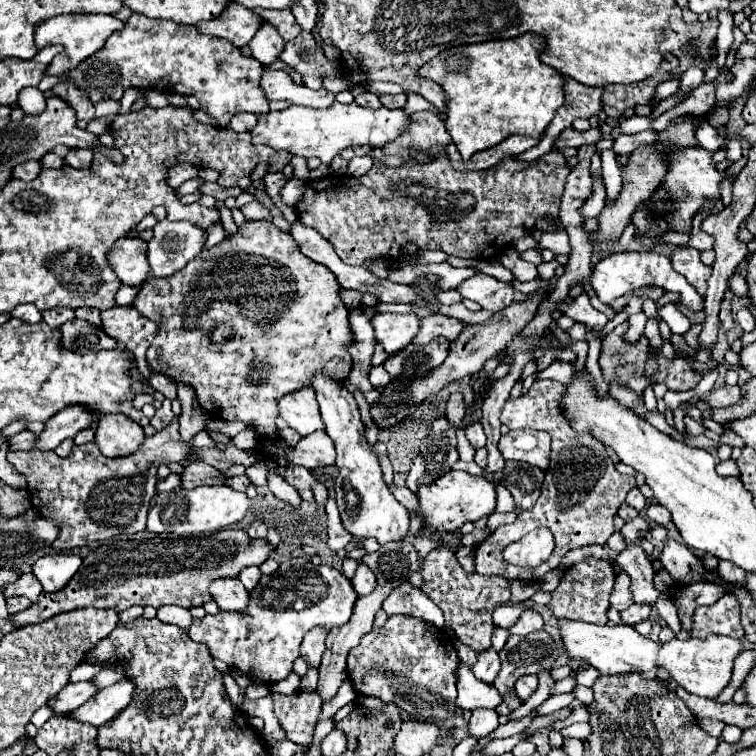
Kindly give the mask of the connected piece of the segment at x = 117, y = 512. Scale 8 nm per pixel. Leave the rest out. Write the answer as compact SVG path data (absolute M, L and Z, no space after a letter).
M177 418L155 436L145 438L137 452L121 458L107 458L99 452L95 442L73 446L67 458L57 456L53 450L27 450L7 452L9 464L25 474L33 508L39 516L59 524L59 536L53 542L55 550L69 550L87 546L95 540L107 540L117 534L135 534L145 530L145 518L157 484L157 466L167 462L183 462L191 446L181 442Z

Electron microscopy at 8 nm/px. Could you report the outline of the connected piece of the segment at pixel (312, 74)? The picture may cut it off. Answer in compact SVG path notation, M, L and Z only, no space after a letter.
M301 32L295 40L287 42L281 52L281 60L293 66L303 76L303 82L313 90L321 88L325 78L341 76L339 62L329 62L311 32Z

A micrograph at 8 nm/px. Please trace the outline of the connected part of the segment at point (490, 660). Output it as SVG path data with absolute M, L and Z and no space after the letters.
M489 648L489 650L485 650L485 652L479 654L479 658L477 658L477 662L475 662L475 666L473 666L471 670L473 670L473 674L475 674L479 680L483 680L483 682L487 682L487 684L493 684L495 676L499 674L499 668L501 668L499 654Z

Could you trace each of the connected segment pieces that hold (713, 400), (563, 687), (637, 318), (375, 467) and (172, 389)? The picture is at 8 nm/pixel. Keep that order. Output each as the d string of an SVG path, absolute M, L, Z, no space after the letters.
M723 386L723 388L713 390L711 394L707 394L705 400L711 404L711 408L737 404L741 400L741 388L739 386Z
M581 664L577 670L573 670L567 678L563 678L563 680L559 680L559 682L555 682L555 688L553 688L553 692L551 694L561 694L561 692L571 692L573 688L575 688L575 674L579 672L579 670L585 670L585 668L589 668L587 664Z
M639 312L639 314L629 316L627 322L629 322L629 330L627 330L625 338L627 338L629 342L637 342L637 340L641 338L641 334L643 334L643 328L645 328L645 322L647 322L647 316L645 316L643 312Z
M315 374L313 390L317 392L325 432L335 444L337 450L337 468L339 476L335 480L337 506L343 520L343 526L355 538L377 538L379 544L387 544L391 540L401 540L409 530L409 512L401 506L391 490L387 488L381 476L381 464L377 454L371 450L367 438L363 436L365 428L359 418L359 406L353 398L353 392L347 390L343 382L333 382L321 374Z
M155 373L149 378L149 382L155 390L161 392L171 401L177 398L177 383L171 380L171 378L163 374Z

